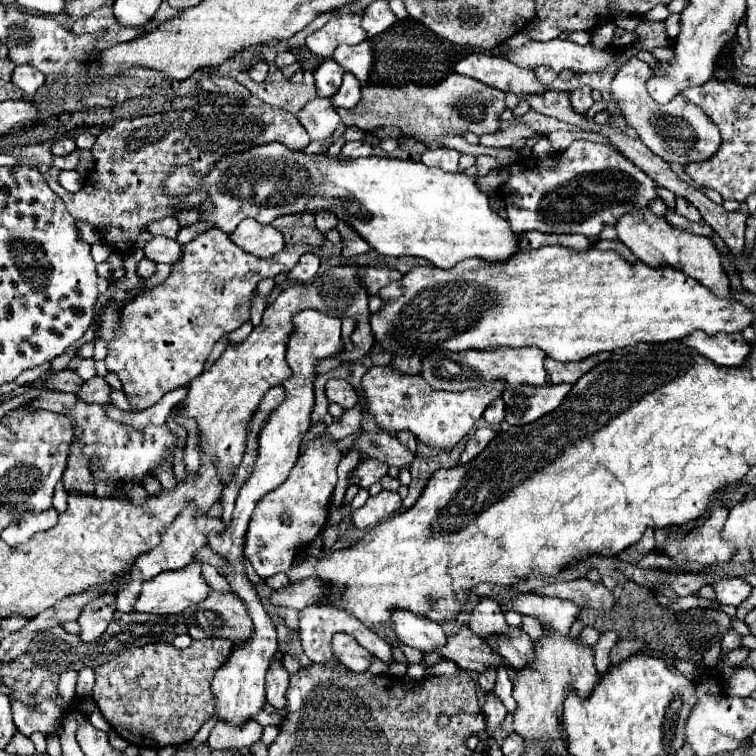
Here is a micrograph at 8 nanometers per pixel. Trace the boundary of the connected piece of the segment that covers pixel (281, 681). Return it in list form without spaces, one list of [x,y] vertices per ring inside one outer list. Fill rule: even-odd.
[[[275,657],[267,669],[267,679],[265,679],[267,703],[271,703],[275,709],[283,709],[287,687],[289,687],[289,673],[283,667],[281,659]]]

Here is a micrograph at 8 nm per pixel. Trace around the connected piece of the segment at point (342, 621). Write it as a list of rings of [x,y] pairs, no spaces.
[[[317,605],[317,607],[307,607],[303,611],[299,611],[299,639],[301,639],[301,645],[303,645],[303,651],[305,655],[313,661],[313,663],[331,663],[335,661],[331,649],[329,649],[329,641],[333,637],[333,633],[337,631],[345,631],[349,635],[353,635],[363,647],[369,649],[369,653],[373,653],[375,657],[379,657],[381,661],[385,661],[387,665],[393,661],[391,659],[391,647],[377,635],[373,633],[369,627],[361,625],[361,621],[351,615],[345,607],[337,607],[337,605]]]

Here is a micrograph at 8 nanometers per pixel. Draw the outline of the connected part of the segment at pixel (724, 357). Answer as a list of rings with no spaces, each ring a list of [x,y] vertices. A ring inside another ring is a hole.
[[[695,331],[691,337],[685,337],[683,343],[697,349],[703,357],[717,365],[741,365],[751,351],[751,345],[741,333],[717,333],[715,337],[709,337],[703,331]]]

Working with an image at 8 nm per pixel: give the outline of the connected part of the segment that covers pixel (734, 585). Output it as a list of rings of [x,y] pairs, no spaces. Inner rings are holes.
[[[729,579],[729,581],[719,581],[713,583],[713,589],[717,593],[717,601],[723,605],[741,605],[749,593],[751,593],[751,585],[745,579]]]

